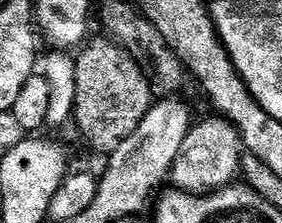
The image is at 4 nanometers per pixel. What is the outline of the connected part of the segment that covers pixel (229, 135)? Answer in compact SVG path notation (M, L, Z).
M222 116L207 118L203 123L192 125L190 132L185 136L185 144L181 144L181 152L177 152L177 160L171 166L170 181L175 181L176 189L189 192L205 192L230 185L241 170L241 159L245 153L243 141L239 139L237 128L232 122Z

